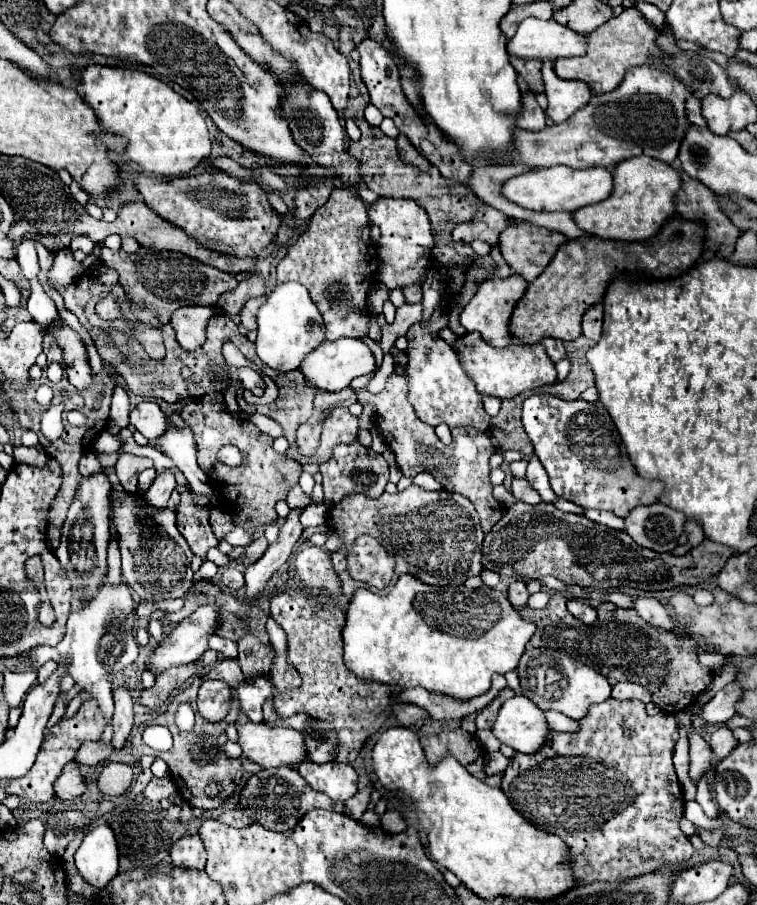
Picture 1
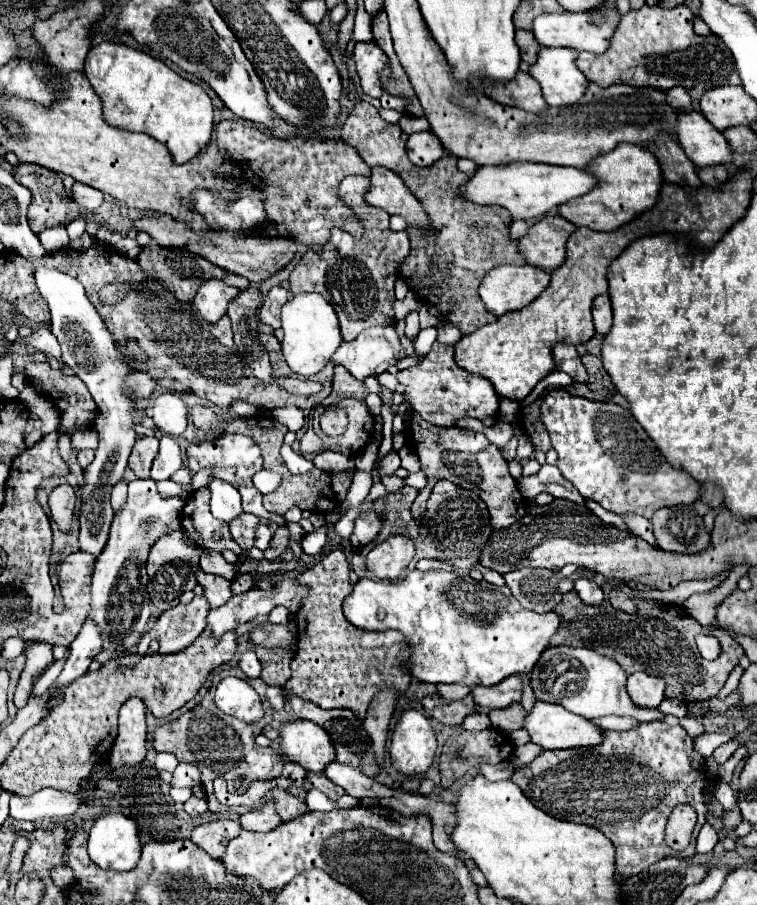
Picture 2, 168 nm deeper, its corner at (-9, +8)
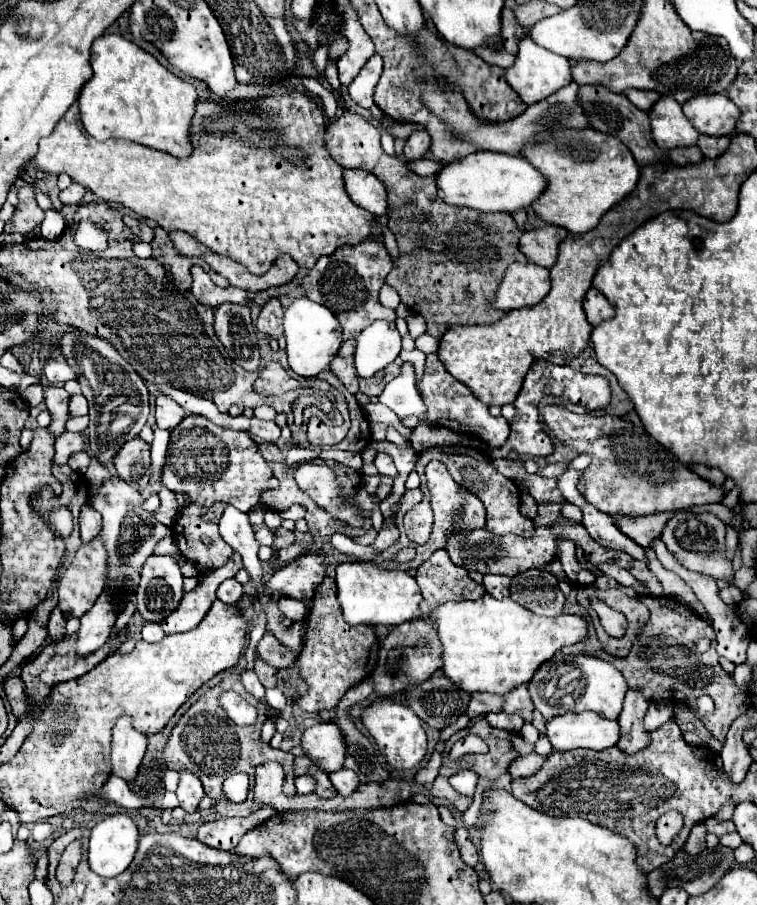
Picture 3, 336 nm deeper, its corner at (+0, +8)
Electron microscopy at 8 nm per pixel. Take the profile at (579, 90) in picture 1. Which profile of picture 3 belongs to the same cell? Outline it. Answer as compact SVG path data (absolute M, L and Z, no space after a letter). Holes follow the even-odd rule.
M524 36L520 40L520 52L516 54L514 66L506 70L506 80L520 94L520 98L526 104L536 104L536 102L552 96L554 92L558 92L560 88L564 88L564 86L568 86L572 82L570 60L564 58L564 56L558 56L558 54L538 46L538 44L534 44L530 40L530 36Z

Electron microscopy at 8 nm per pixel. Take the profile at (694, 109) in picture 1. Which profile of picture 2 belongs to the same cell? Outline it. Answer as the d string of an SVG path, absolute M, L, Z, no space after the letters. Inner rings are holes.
M677 86L677 88L671 88L667 92L667 104L671 104L673 108L693 108L693 102L691 102L691 96L685 88Z

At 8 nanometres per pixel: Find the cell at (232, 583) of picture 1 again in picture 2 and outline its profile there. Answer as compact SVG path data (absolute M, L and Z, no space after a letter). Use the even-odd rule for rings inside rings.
M239 574L239 576L231 582L231 592L233 592L233 594L241 594L241 592L251 590L253 586L255 586L255 582L253 582L253 578L251 578L249 574Z

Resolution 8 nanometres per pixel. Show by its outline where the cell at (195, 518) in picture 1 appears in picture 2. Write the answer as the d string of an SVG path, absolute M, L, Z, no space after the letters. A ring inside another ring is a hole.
M201 488L193 492L185 502L181 526L187 530L187 534L191 534L191 538L199 548L217 550L217 552L231 550L233 554L239 556L243 550L231 538L229 524L223 520L217 520L211 514L209 498L211 498L209 488Z

